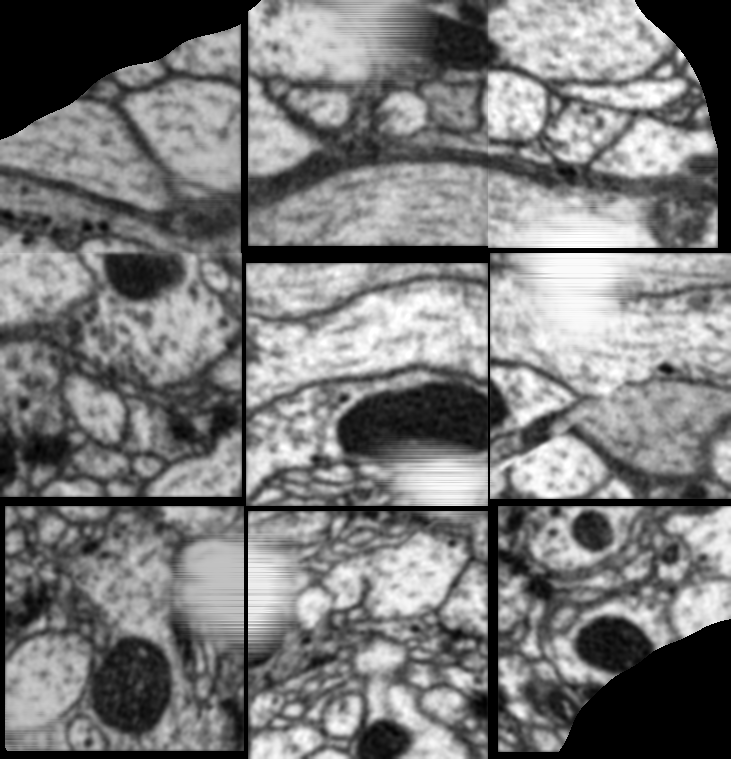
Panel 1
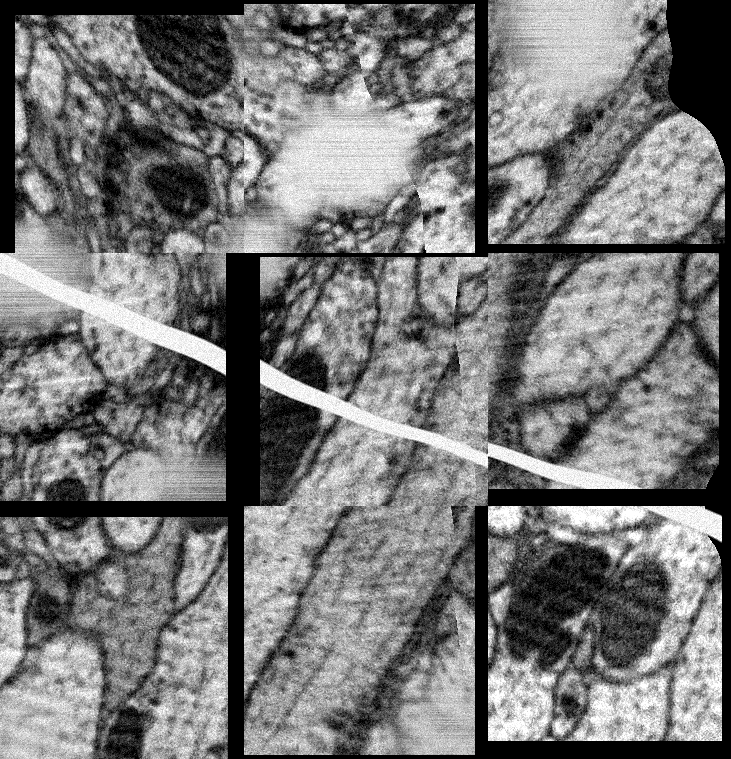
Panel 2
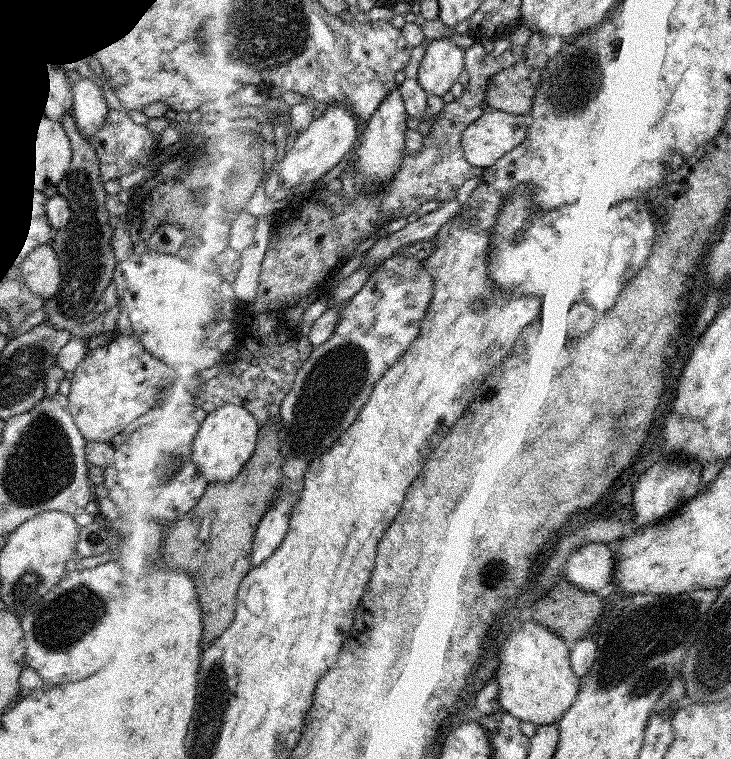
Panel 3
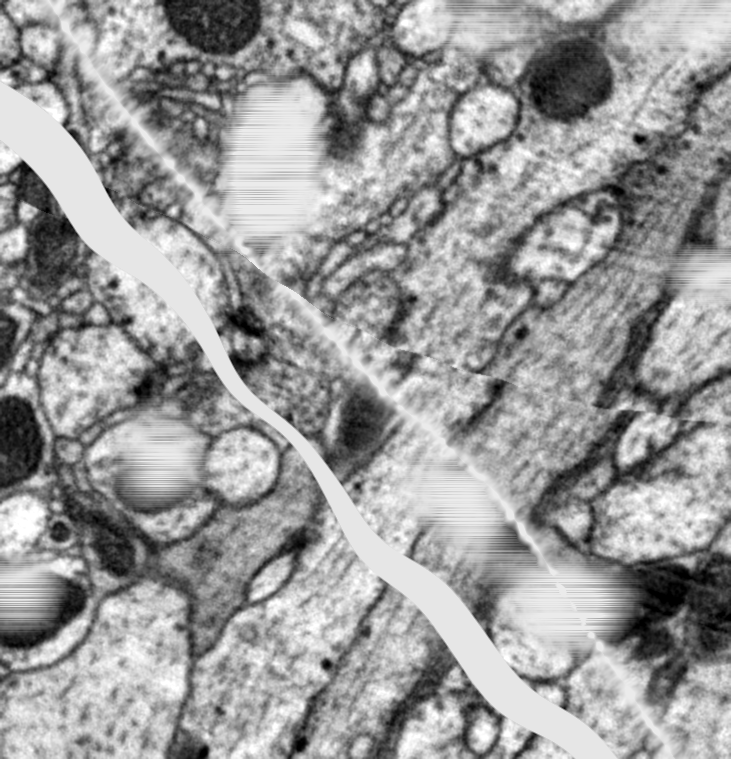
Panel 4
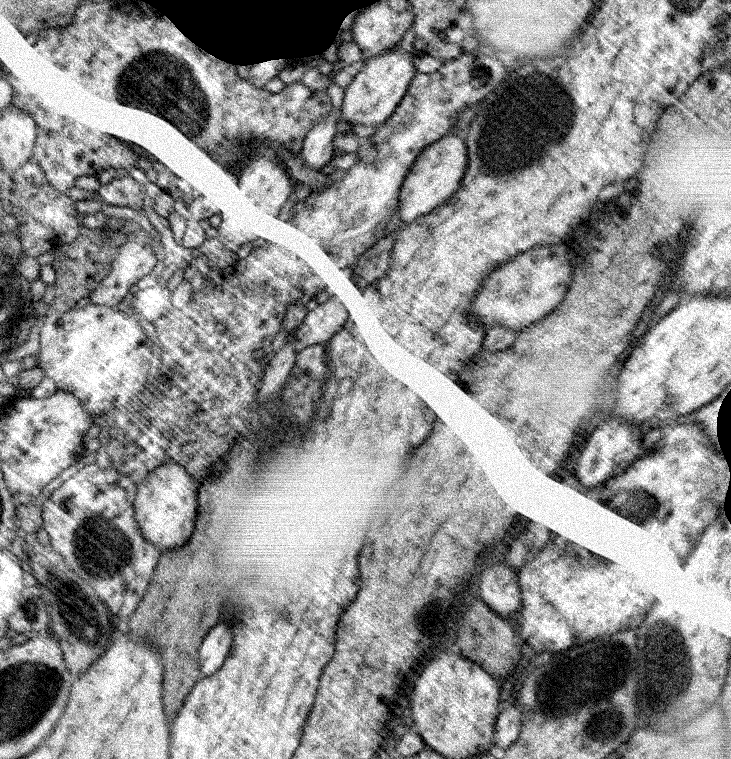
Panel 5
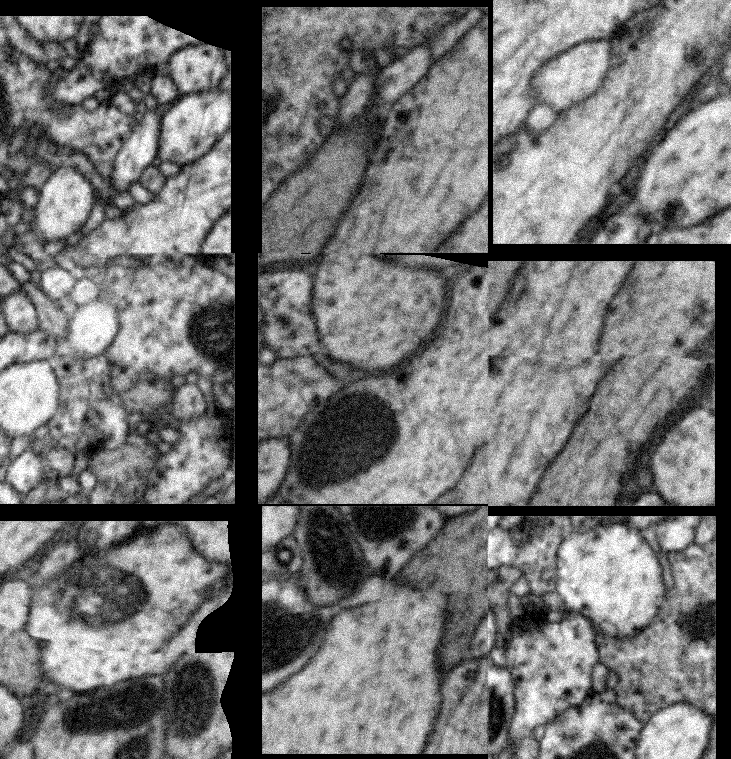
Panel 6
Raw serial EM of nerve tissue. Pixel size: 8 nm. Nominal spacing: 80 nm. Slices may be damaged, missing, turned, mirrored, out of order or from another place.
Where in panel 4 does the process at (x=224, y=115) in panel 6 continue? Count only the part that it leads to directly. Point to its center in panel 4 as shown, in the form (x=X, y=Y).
(x=425, y=25)

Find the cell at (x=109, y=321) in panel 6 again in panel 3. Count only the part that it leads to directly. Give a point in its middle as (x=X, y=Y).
(x=89, y=111)

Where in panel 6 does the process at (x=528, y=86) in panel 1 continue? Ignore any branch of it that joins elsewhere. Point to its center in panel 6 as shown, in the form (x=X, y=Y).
(x=700, y=458)

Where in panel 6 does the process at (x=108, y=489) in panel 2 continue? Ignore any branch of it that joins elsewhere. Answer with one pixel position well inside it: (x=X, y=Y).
(x=673, y=741)

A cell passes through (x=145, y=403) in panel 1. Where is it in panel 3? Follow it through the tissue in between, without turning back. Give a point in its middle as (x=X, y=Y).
(x=312, y=241)

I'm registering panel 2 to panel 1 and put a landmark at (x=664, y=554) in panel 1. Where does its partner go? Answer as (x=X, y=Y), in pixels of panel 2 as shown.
(x=11, y=561)

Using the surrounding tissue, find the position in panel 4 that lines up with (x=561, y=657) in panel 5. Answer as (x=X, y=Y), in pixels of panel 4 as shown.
(x=623, y=573)

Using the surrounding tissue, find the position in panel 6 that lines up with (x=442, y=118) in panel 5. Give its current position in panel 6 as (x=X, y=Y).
(x=271, y=417)

